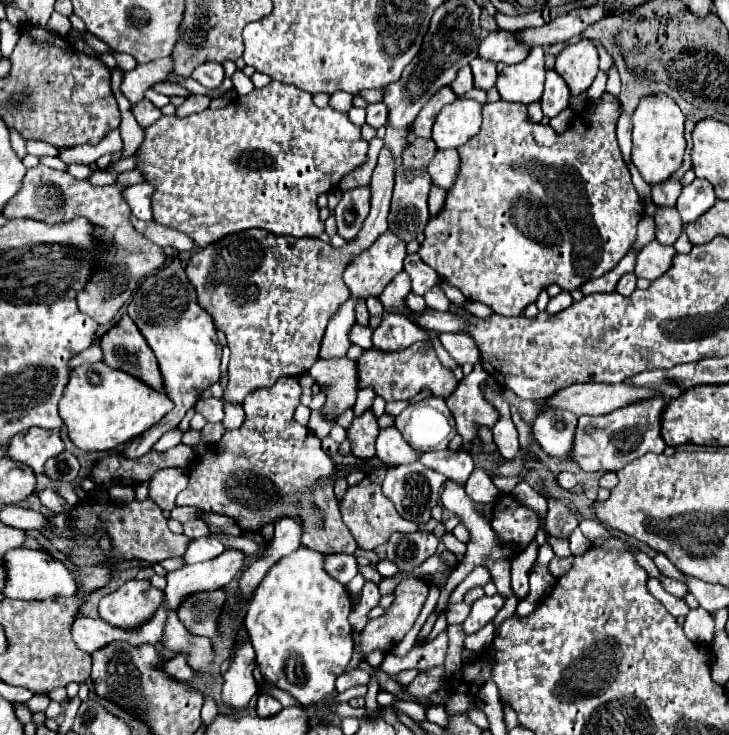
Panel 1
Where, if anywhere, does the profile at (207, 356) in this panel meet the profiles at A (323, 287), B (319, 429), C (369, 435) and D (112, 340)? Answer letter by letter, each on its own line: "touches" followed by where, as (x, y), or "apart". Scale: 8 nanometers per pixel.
A: touches (197, 299)
B: apart
C: apart
D: touches (151, 350)

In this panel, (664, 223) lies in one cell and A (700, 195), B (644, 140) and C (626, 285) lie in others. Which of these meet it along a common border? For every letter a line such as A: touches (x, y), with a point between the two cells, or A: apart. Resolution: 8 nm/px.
A: touches (680, 216)
B: apart
C: apart

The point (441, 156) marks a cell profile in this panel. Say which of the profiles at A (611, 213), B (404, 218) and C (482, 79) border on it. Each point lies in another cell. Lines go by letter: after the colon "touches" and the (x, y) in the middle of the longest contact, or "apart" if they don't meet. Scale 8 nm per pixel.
A: touches (457, 171)
B: touches (427, 165)
C: apart

